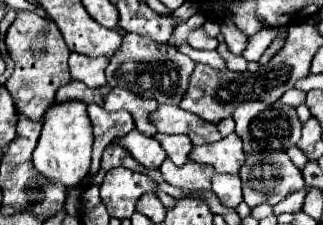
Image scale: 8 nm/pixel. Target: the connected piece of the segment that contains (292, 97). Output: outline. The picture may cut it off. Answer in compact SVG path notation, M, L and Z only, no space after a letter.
M291 88L291 90L287 90L283 96L281 96L281 100L279 102L283 102L283 104L289 104L289 106L293 106L293 108L297 108L299 104L305 104L305 92L303 90L297 90L297 88Z

